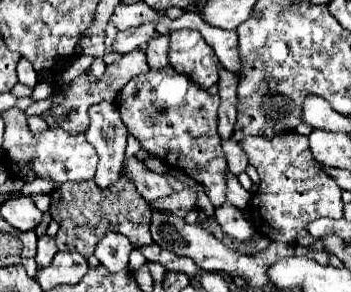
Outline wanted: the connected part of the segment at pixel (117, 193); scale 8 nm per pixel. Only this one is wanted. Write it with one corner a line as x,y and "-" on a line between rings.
124,172
120,173
119,180
111,188
99,188
95,180
87,180
79,184
63,184
51,194
51,204
53,202
57,204
57,208
51,208
51,216
59,222
59,234
55,236
59,250
79,252
81,256
89,258
95,252
95,244
107,232
125,234
135,248
153,242
149,234
151,208
143,200
143,196
139,196
137,188

